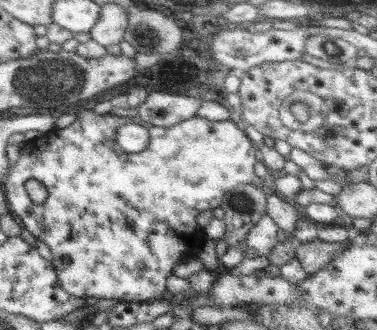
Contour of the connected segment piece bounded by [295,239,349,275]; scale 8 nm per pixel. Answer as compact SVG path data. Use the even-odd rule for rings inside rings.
M316 239L312 242L300 243L295 251L295 258L298 259L302 270L311 274L321 270L336 254L343 252L349 243L344 242L323 242Z

